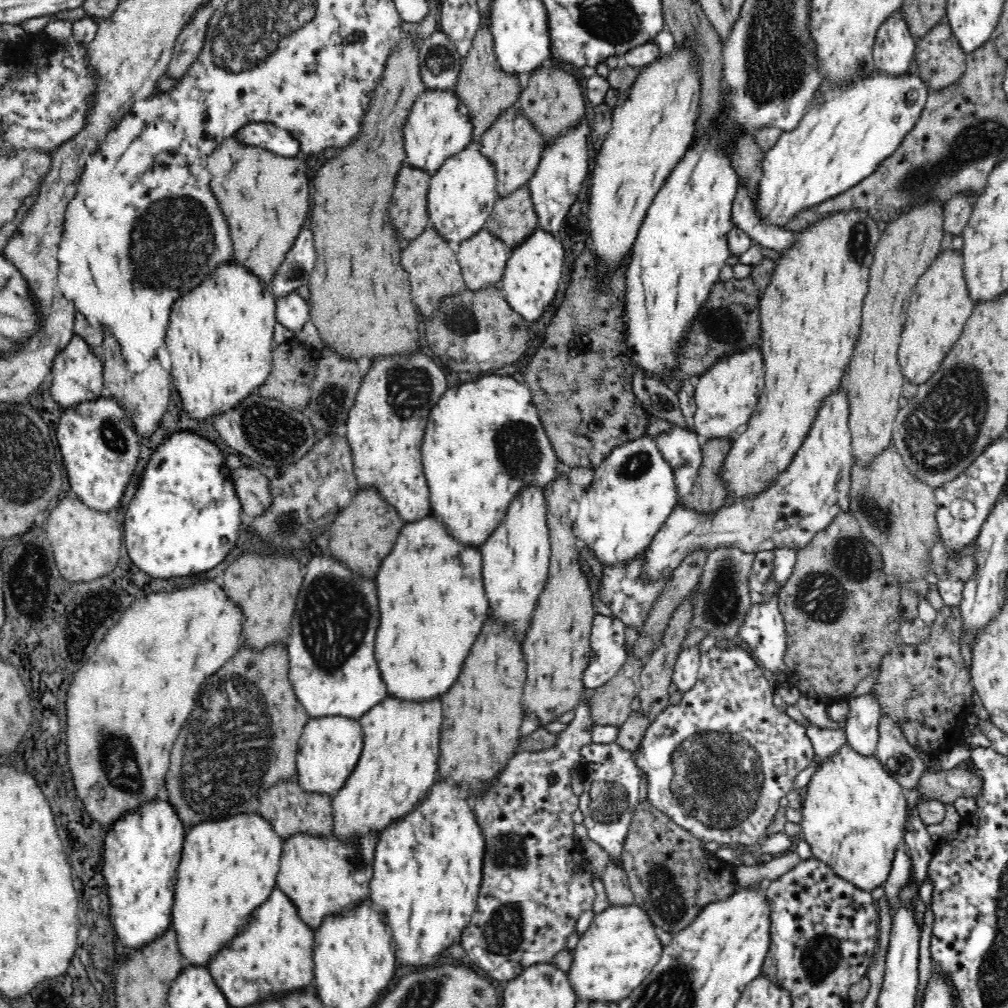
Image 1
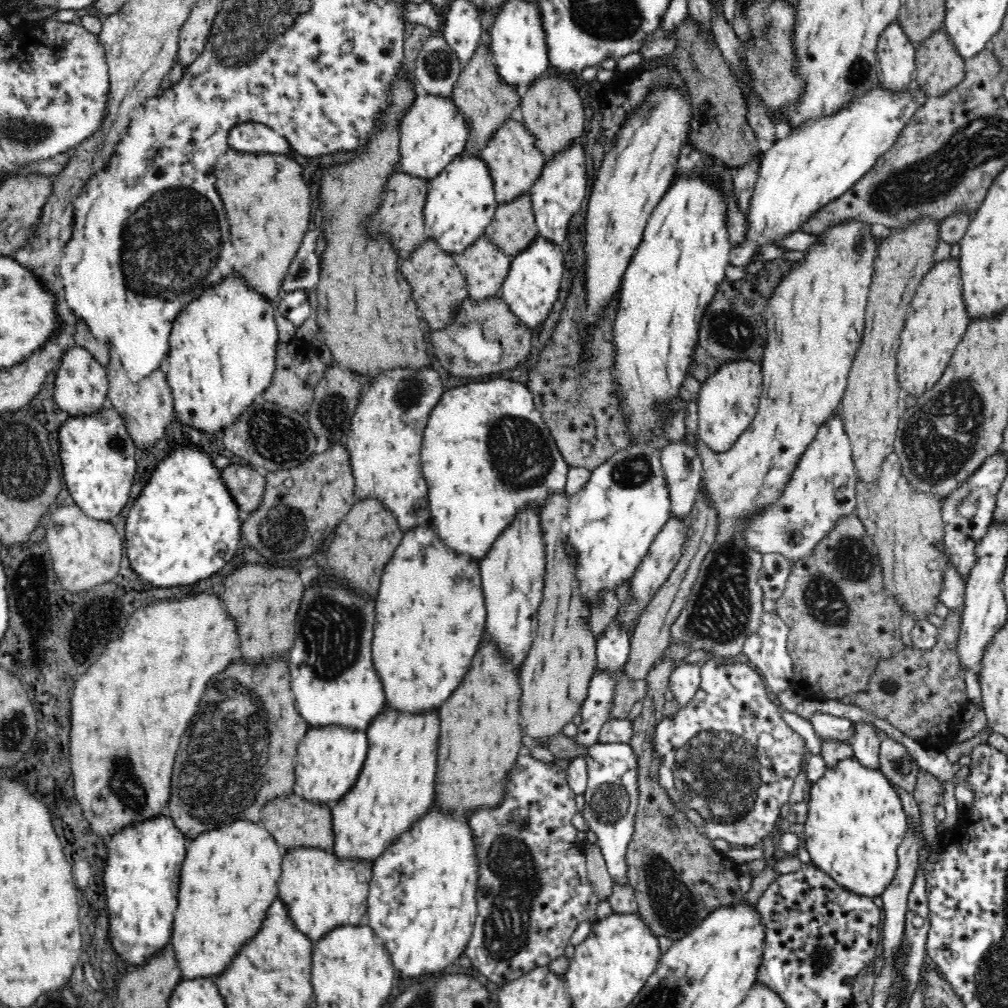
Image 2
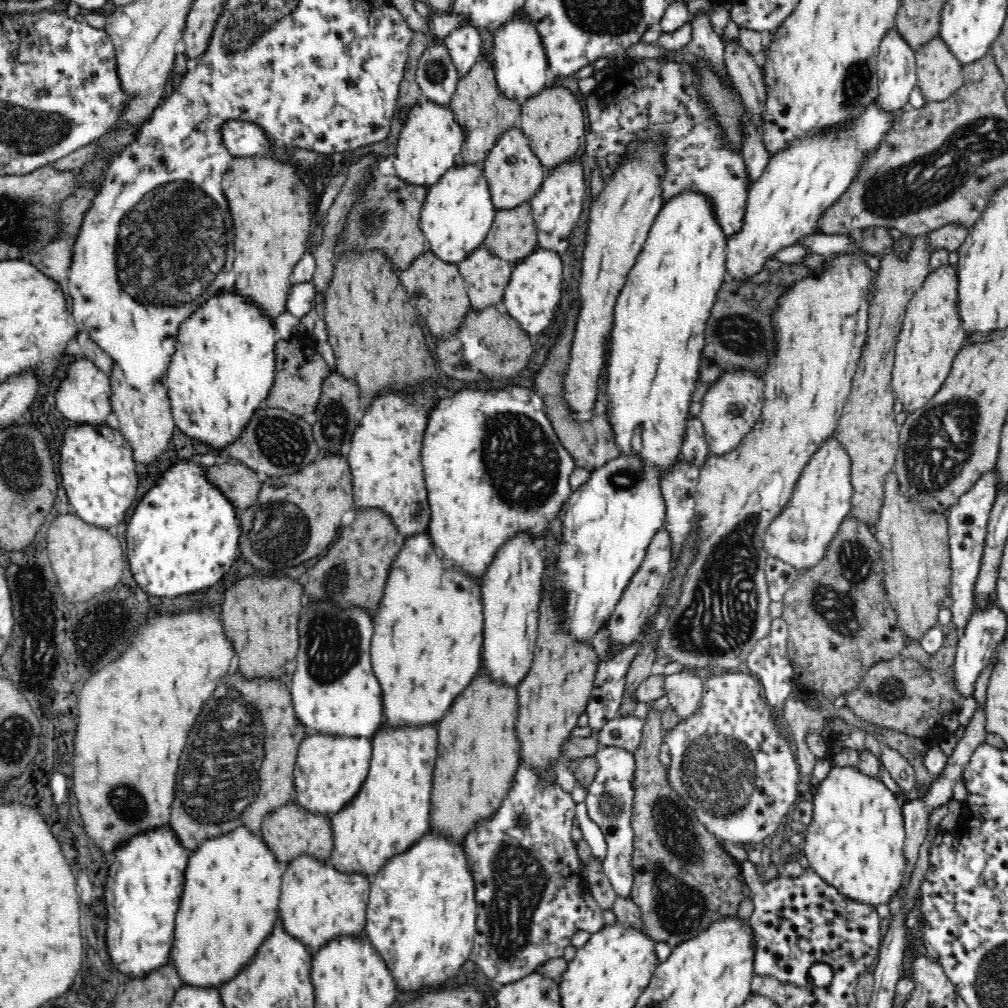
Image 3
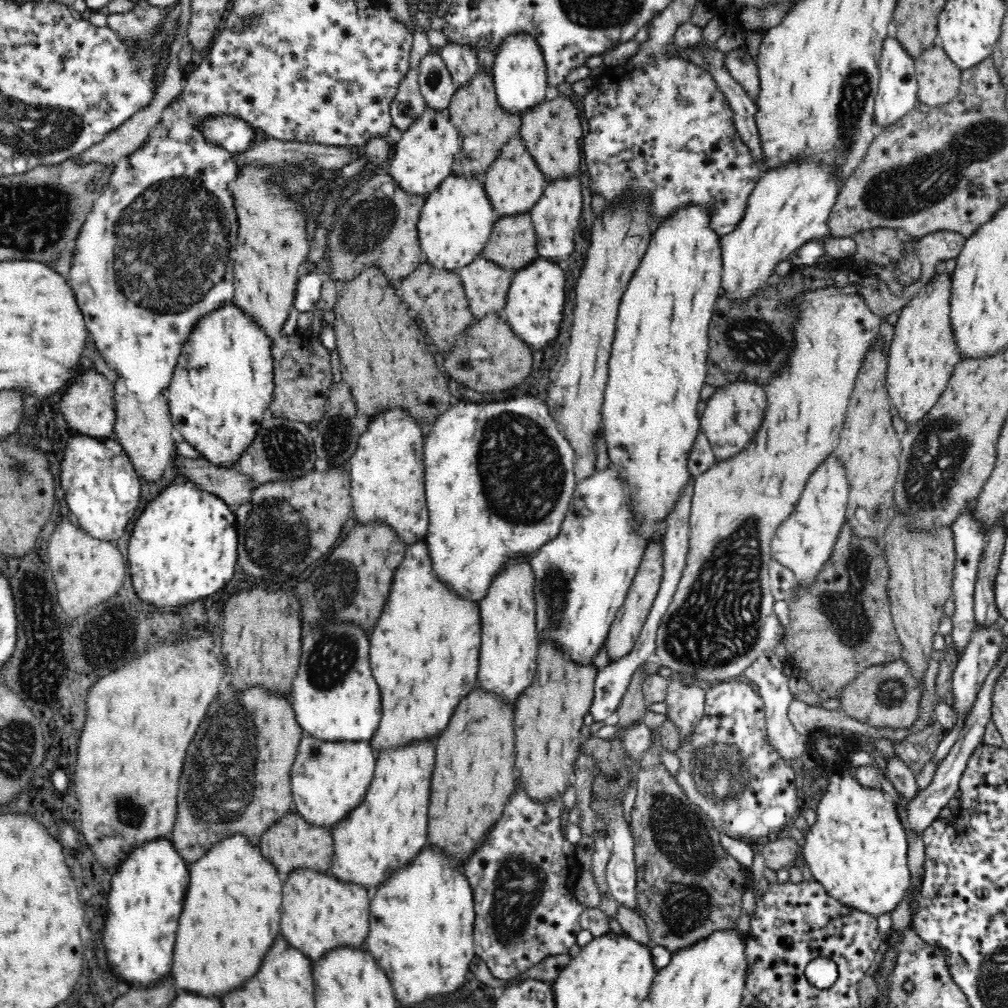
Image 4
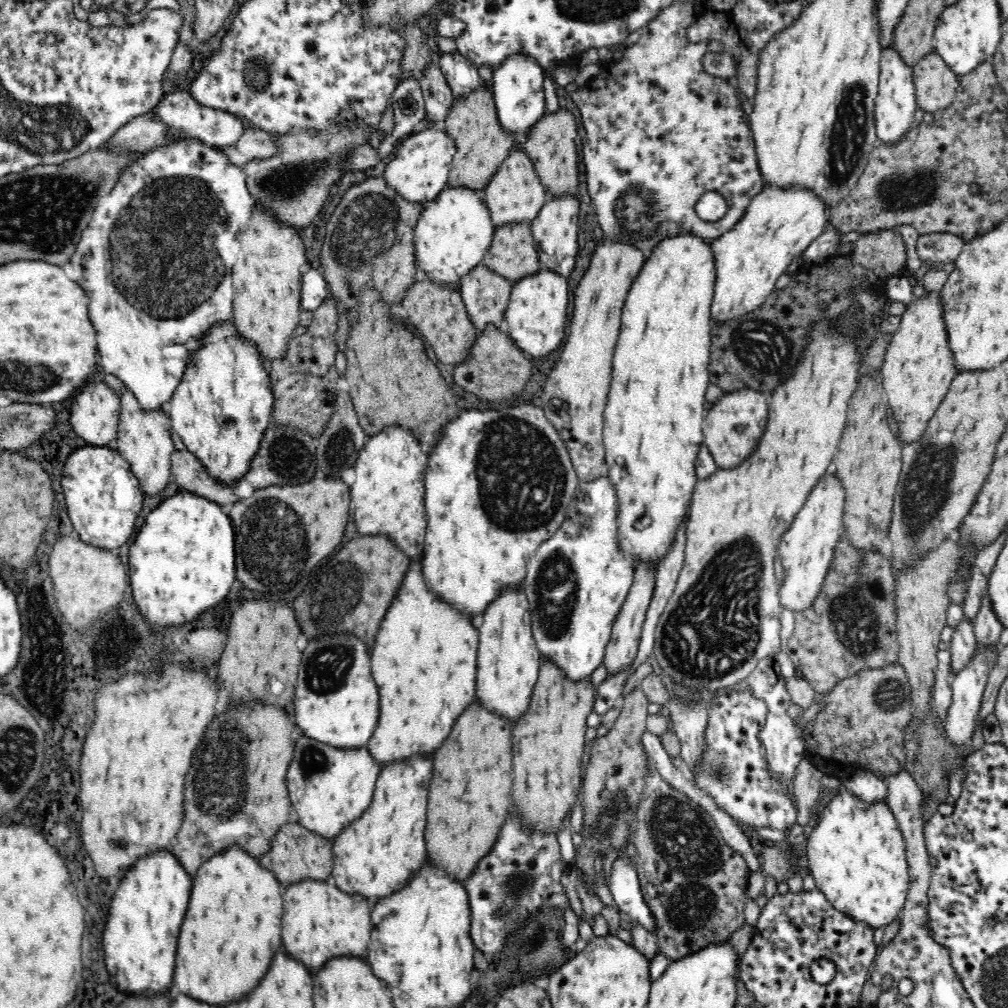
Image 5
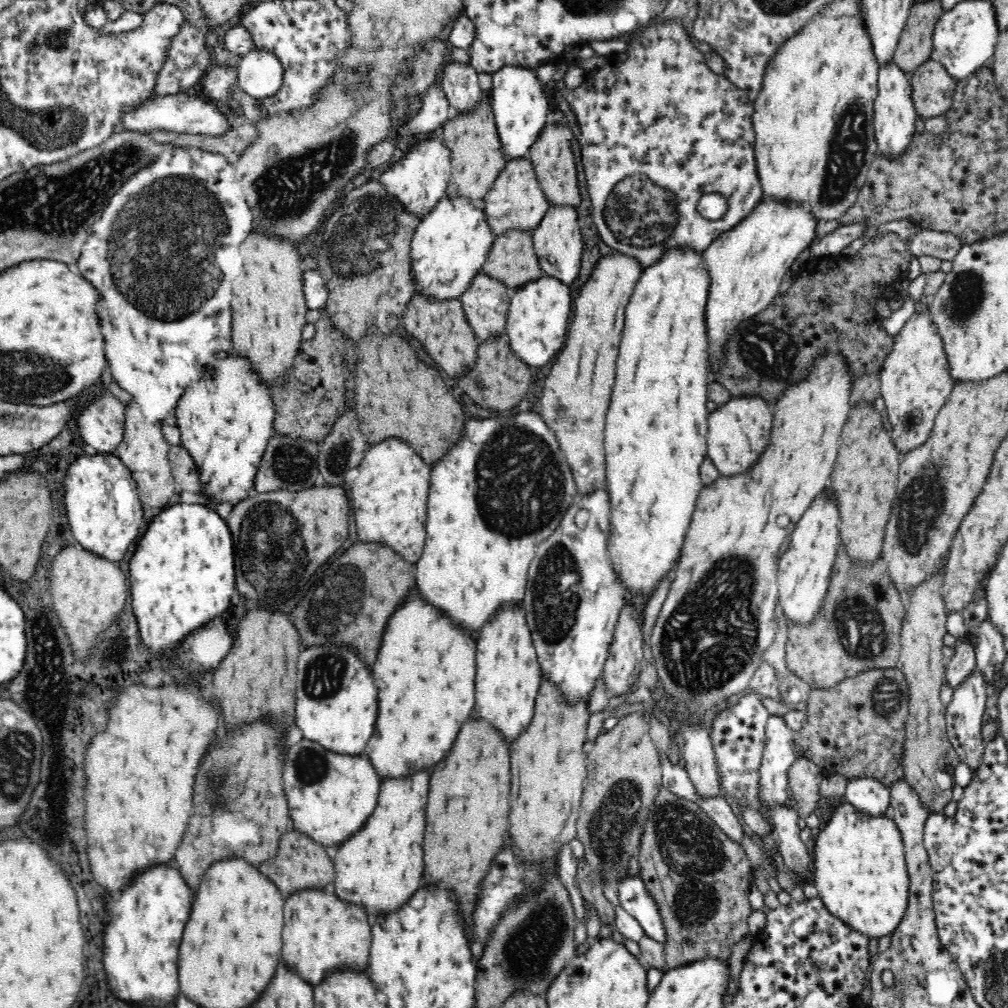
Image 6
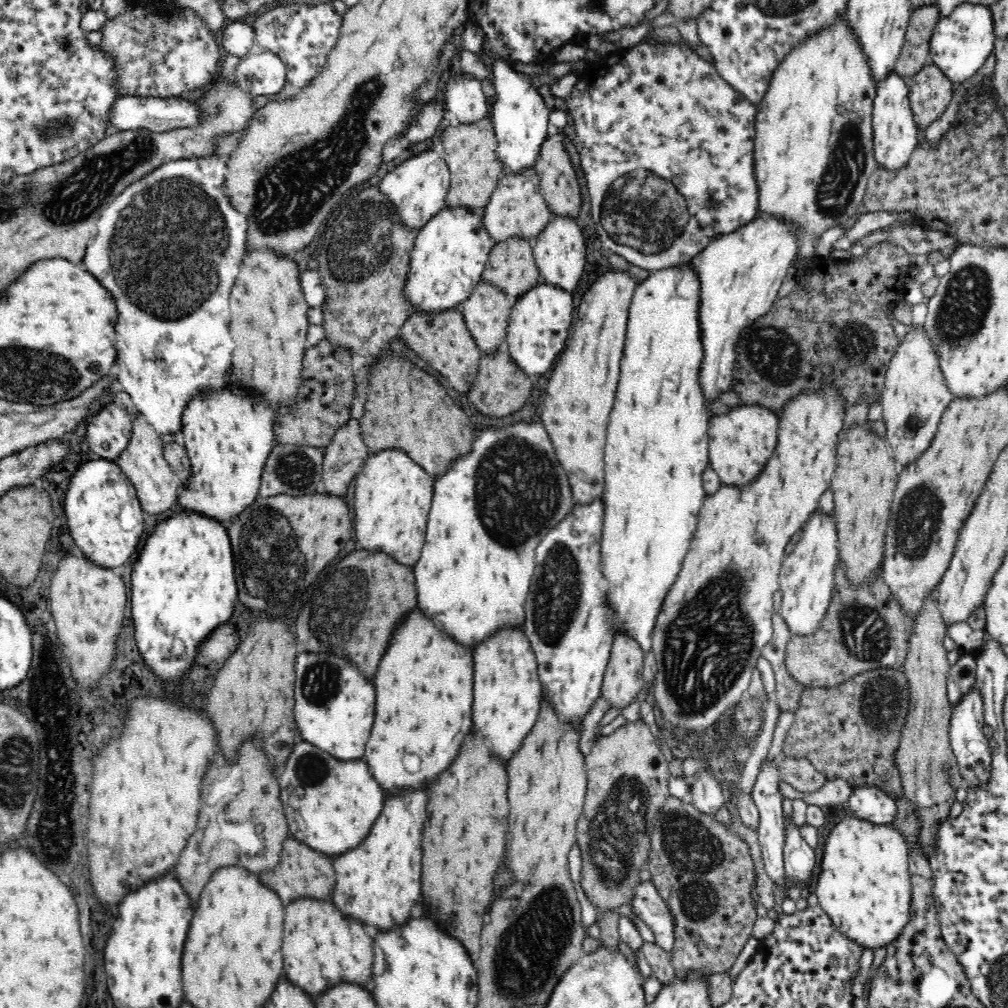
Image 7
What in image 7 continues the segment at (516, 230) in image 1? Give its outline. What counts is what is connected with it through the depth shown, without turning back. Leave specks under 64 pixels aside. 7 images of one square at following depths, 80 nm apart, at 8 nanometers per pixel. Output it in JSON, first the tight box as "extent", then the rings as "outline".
{"extent":[481,236,540,299],"outline":[[[510,236],[496,243],[489,252],[481,278],[501,288],[512,299],[539,284],[540,271],[535,263],[532,241]]]}

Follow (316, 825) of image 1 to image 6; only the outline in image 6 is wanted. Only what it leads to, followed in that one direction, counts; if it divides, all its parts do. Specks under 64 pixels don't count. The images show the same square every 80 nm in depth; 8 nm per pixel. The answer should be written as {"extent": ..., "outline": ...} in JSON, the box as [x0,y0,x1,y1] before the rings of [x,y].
{"extent":[257,828,335,900],"outline":[[[293,828],[282,832],[274,858],[260,862],[257,868],[272,880],[279,888],[284,900],[302,888],[316,886],[324,888],[335,879],[334,865],[330,856],[331,850],[321,842],[316,842],[307,834]]]}

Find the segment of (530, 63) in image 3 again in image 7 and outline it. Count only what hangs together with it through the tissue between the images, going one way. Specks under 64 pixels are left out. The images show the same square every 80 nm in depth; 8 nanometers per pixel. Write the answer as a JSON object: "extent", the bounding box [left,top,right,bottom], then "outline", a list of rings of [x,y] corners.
{"extent":[490,60,553,172],"outline":[[[494,60],[496,62],[491,72],[496,94],[490,100],[490,114],[497,138],[497,155],[506,170],[520,172],[534,166],[542,142],[553,130],[549,124],[551,110],[543,96],[544,89],[534,83],[530,76],[516,71],[513,65],[503,60]]]}

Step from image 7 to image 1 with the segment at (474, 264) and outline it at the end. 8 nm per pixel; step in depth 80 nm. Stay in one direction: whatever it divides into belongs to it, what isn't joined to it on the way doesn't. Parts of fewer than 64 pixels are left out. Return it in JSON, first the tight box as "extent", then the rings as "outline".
{"extent":[427,141,499,246],"outline":[[[472,141],[458,154],[446,158],[431,175],[427,196],[429,222],[453,246],[485,227],[486,218],[499,196],[495,166],[481,153],[481,148],[480,142]]]}

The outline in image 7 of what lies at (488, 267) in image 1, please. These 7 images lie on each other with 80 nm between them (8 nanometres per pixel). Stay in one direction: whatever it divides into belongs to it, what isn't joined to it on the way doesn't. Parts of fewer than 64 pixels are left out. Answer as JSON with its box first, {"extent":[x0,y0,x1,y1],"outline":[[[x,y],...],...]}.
{"extent":[460,278,512,354],"outline":[[[483,278],[460,304],[466,327],[483,354],[494,352],[504,342],[512,306],[508,294]]]}

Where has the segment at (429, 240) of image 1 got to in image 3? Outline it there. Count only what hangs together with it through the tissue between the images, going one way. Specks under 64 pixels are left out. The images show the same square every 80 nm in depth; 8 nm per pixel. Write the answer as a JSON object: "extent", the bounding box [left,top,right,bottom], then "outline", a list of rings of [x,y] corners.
{"extent":[399,247,471,339],"outline":[[[428,247],[406,270],[399,271],[399,277],[409,294],[410,304],[419,310],[431,334],[437,339],[451,338],[464,322],[471,306],[465,279],[457,265],[440,260]]]}

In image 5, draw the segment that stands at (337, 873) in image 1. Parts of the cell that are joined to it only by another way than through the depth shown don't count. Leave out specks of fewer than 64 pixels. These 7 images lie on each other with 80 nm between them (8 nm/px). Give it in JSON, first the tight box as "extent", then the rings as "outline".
{"extent":[281,878,371,974],"outline":[[[304,878],[285,886],[281,934],[284,950],[304,962],[314,974],[332,956],[367,958],[370,940],[371,907],[361,894],[346,894],[329,880]]]}

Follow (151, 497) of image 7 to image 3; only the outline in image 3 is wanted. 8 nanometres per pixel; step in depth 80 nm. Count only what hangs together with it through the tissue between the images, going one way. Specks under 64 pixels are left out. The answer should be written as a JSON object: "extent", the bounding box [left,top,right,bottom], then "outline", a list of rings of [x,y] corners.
{"extent":[109,363,175,464],"outline":[[[117,363],[112,364],[109,375],[111,382],[110,404],[112,405],[112,418],[117,423],[120,432],[125,436],[133,450],[133,459],[138,464],[154,462],[170,442],[175,420],[171,413],[171,402],[165,385],[158,380],[152,384],[148,392],[135,390],[126,382],[122,369]]]}

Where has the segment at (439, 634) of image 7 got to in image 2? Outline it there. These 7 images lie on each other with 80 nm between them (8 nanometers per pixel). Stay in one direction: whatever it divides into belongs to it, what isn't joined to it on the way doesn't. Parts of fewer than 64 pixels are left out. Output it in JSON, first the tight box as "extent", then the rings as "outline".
{"extent":[372,524,487,712],"outline":[[[418,524],[403,533],[396,552],[386,564],[376,598],[376,628],[372,660],[382,681],[385,704],[402,712],[436,710],[468,672],[470,660],[485,632],[487,610],[480,576],[480,562],[469,555],[458,556],[438,537],[433,524]]]}

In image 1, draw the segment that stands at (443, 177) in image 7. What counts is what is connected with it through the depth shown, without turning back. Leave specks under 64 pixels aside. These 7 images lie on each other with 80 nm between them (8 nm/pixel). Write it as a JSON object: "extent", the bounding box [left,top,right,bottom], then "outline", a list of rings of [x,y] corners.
{"extent":[403,89,473,174],"outline":[[[427,89],[417,96],[403,129],[403,143],[407,154],[404,162],[433,174],[444,164],[446,158],[458,154],[473,141],[473,130],[470,111],[455,91]]]}

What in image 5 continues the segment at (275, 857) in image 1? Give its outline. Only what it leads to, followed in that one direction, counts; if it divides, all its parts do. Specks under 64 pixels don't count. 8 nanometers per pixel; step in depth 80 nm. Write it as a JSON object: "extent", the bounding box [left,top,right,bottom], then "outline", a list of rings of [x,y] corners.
{"extent":[169,842,282,1006],"outline":[[[232,842],[222,852],[204,860],[192,880],[192,894],[177,942],[174,986],[169,992],[174,996],[178,996],[178,992],[184,992],[196,1000],[224,1006],[232,1000],[244,998],[262,980],[274,952],[278,952],[282,944],[282,884],[272,871],[262,866],[258,858],[248,854],[237,842]]]}

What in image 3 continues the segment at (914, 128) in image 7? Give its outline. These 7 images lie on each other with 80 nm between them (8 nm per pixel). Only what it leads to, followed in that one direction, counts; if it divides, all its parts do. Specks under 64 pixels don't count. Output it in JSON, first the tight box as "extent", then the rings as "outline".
{"extent":[877,26,917,109],"outline":[[[895,26],[882,37],[877,58],[877,100],[882,109],[909,107],[908,96],[917,84],[915,53]]]}

